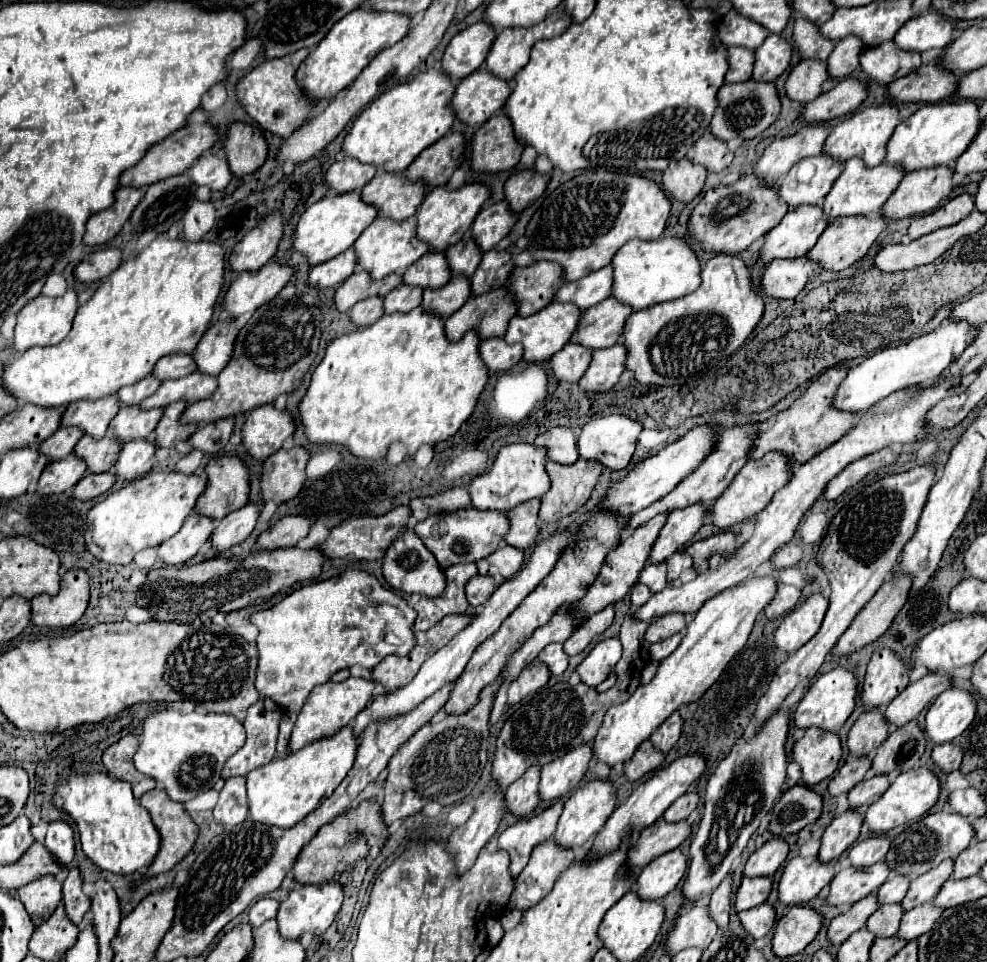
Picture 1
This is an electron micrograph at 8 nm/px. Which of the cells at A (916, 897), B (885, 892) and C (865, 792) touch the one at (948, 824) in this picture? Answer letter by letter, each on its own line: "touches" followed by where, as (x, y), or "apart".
A: touches (933, 867)
B: touches (902, 874)
C: apart

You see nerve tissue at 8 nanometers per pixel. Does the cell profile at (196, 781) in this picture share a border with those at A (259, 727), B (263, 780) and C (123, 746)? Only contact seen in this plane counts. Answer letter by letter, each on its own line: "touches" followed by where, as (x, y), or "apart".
A: touches (237, 750)
B: apart
C: touches (146, 775)

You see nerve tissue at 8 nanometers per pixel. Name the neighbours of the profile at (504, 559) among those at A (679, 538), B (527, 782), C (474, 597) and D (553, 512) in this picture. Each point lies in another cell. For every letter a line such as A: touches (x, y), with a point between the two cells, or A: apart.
A: apart
B: apart
C: touches (487, 575)
D: apart

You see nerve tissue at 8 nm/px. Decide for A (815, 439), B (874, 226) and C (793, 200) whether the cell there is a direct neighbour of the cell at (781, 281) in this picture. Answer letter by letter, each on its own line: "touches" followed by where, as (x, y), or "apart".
A: apart
B: touches (815, 261)
C: apart

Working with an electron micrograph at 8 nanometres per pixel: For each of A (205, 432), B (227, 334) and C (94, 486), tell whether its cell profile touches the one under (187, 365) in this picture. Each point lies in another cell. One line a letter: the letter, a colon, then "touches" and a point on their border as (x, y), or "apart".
A: apart
B: touches (194, 361)
C: apart

